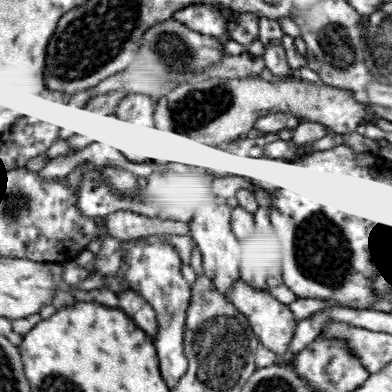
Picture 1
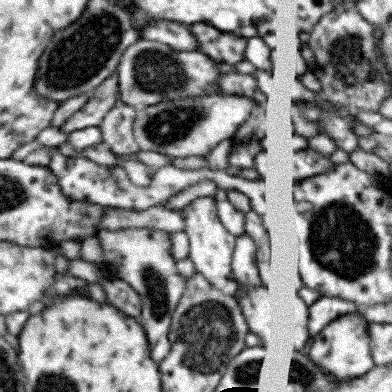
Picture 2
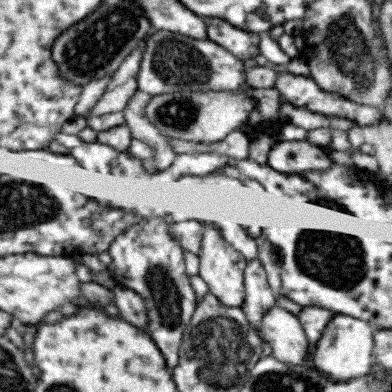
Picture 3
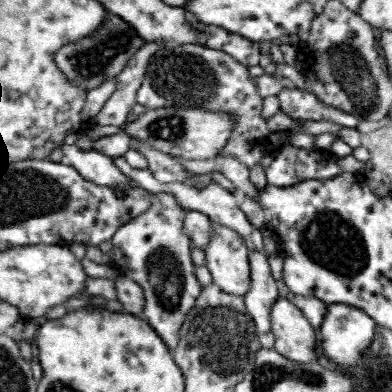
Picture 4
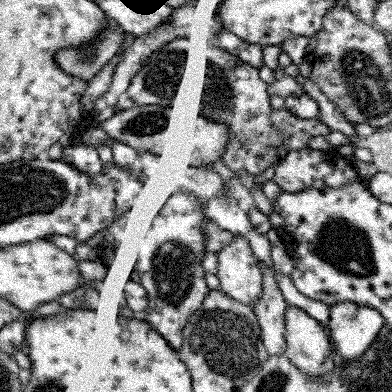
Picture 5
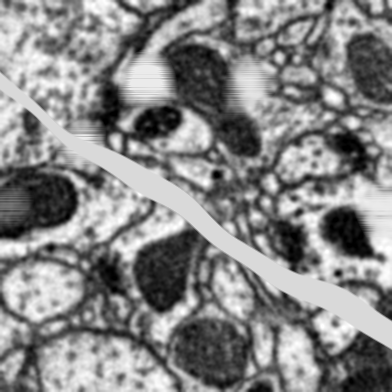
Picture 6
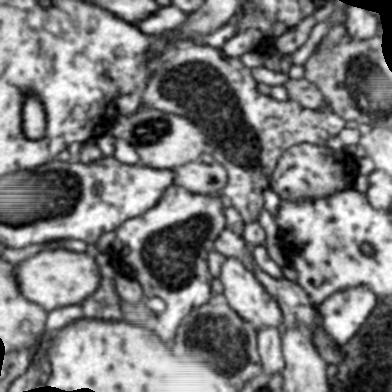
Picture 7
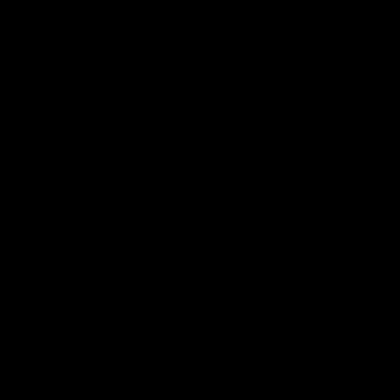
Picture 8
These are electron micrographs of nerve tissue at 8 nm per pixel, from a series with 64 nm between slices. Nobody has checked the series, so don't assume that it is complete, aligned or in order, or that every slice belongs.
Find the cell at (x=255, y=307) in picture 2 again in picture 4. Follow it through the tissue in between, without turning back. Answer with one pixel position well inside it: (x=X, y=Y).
(x=297, y=339)

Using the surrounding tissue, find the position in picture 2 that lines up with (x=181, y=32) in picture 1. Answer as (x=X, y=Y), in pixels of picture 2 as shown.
(x=160, y=49)

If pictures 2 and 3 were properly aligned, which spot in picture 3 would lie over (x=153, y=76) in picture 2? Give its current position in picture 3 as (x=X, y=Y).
(x=172, y=63)

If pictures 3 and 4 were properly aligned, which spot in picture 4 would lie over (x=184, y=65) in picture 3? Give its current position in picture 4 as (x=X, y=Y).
(x=183, y=77)

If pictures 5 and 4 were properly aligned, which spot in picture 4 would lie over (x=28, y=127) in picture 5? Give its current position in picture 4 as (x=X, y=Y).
(x=34, y=129)

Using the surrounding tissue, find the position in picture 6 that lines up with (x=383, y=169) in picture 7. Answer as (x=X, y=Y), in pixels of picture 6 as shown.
(x=391, y=155)

